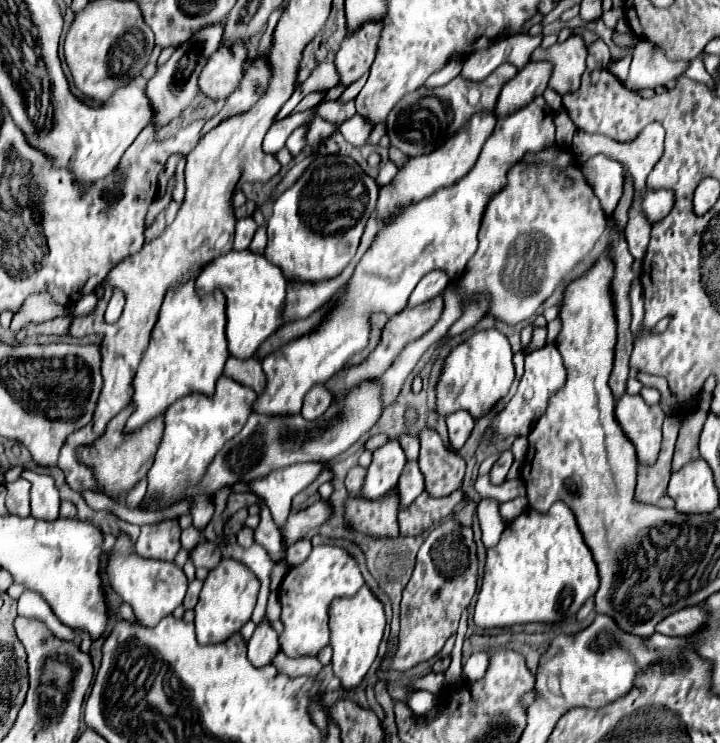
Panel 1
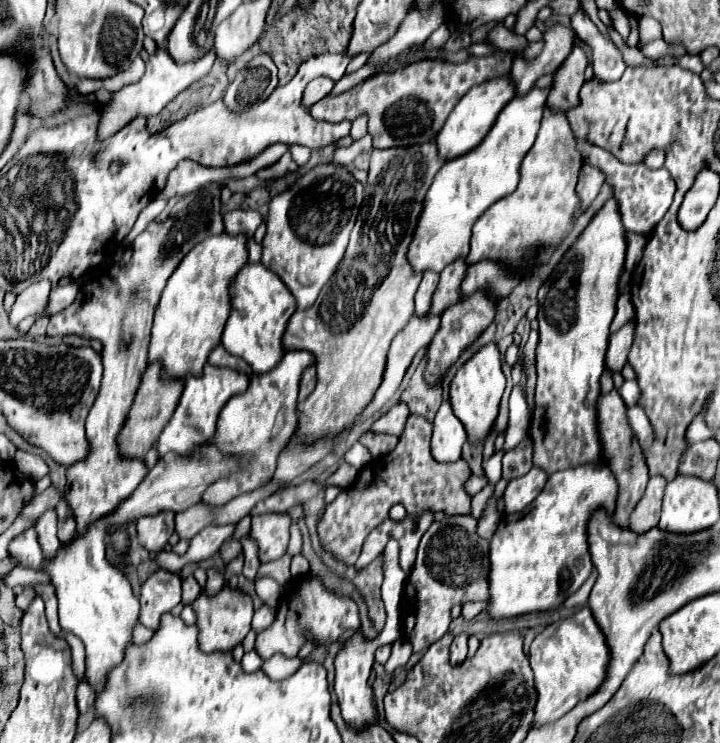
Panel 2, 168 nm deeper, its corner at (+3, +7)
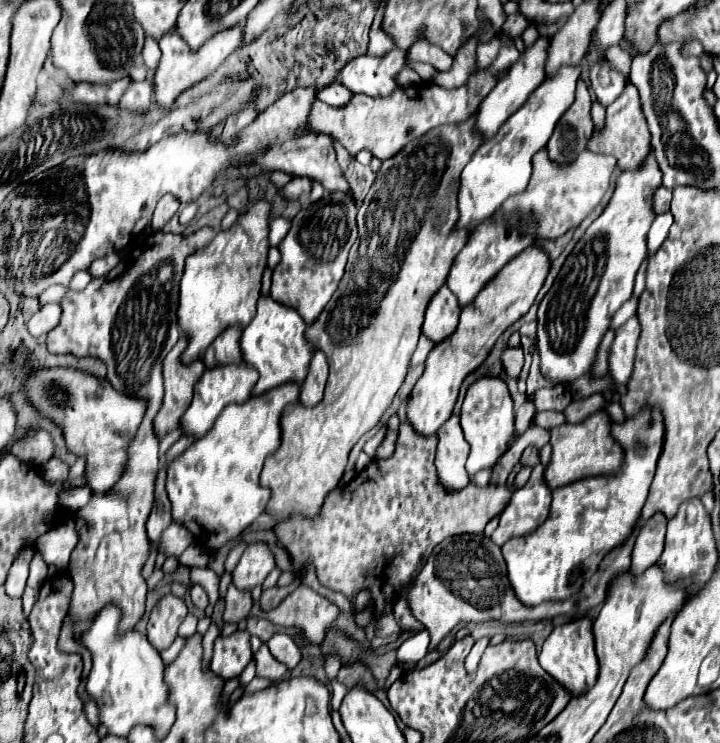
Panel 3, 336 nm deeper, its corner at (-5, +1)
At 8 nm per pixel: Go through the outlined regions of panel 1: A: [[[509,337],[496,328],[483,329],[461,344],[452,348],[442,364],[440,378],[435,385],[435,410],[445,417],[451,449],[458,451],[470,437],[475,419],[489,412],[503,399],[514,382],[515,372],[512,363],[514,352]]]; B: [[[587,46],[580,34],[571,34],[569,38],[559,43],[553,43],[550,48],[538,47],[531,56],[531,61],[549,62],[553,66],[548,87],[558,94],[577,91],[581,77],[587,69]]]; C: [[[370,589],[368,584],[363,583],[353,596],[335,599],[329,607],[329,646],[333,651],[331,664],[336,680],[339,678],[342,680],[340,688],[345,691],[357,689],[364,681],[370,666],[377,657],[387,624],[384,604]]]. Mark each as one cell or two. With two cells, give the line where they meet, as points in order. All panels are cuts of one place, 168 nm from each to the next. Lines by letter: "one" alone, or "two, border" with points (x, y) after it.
A: two, border (445, 418), (458, 409), (466, 410), (475, 418)
B: one
C: one

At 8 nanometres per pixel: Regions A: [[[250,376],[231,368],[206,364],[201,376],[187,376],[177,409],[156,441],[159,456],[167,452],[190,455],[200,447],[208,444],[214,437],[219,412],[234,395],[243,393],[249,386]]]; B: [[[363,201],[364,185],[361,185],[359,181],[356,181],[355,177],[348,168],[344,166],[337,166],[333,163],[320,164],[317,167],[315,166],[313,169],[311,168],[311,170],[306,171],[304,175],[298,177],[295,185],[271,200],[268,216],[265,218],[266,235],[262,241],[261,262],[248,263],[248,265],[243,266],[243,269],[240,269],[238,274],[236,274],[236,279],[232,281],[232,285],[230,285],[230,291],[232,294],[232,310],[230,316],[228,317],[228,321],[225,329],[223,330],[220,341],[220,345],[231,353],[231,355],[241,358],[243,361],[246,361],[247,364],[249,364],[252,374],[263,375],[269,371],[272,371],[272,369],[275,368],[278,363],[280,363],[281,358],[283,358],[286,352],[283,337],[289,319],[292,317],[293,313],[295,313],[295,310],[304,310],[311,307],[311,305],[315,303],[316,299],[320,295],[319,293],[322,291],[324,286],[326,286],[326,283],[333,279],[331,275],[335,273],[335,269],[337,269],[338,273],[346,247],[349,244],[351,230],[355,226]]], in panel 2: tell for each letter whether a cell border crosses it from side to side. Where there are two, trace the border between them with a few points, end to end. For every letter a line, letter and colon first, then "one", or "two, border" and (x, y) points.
A: one
B: two, border (259, 262), (266, 266), (282, 282), (294, 298), (298, 309)

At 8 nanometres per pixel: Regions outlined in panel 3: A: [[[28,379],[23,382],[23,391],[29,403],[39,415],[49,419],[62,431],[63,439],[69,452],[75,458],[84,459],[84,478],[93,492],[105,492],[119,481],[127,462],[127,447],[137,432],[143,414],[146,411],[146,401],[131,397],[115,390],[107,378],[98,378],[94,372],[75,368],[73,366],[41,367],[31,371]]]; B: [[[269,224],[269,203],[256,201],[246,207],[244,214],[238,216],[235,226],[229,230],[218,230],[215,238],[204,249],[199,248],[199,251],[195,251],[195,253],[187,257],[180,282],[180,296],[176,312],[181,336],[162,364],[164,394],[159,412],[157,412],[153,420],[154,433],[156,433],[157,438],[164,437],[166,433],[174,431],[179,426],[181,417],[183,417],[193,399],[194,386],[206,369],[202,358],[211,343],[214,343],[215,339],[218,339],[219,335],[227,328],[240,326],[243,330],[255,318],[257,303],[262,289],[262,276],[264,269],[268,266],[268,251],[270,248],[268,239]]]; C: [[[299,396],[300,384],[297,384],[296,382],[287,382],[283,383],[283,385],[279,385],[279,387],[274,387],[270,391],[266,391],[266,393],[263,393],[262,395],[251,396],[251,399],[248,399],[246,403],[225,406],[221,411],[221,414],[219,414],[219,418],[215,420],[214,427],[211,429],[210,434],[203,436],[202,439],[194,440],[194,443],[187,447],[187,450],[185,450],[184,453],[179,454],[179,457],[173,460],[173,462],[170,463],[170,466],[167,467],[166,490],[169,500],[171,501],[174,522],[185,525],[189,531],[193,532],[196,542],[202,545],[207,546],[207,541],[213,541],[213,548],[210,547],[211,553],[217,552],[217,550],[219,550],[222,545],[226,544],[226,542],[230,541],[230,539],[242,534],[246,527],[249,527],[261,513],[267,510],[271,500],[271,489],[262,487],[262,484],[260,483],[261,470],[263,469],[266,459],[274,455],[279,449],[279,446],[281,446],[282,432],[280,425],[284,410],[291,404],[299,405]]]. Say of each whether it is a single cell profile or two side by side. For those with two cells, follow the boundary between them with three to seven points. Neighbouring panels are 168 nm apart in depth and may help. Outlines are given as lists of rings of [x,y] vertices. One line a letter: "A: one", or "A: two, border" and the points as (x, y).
A: one
B: two, border (181, 335), (184, 336), (184, 345), (179, 360), (185, 365), (201, 360)
C: one

